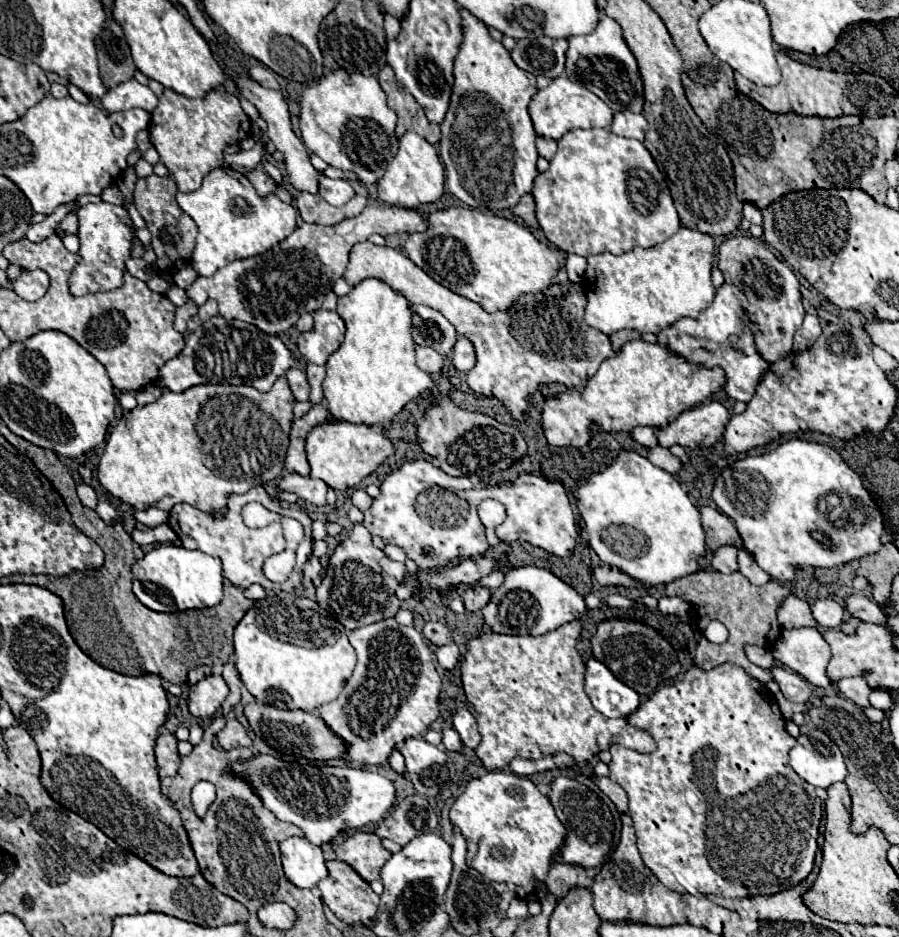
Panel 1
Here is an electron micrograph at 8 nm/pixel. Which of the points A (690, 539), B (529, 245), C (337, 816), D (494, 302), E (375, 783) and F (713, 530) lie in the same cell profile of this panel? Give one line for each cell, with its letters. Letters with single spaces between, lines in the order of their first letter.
A
B D
C E
F

